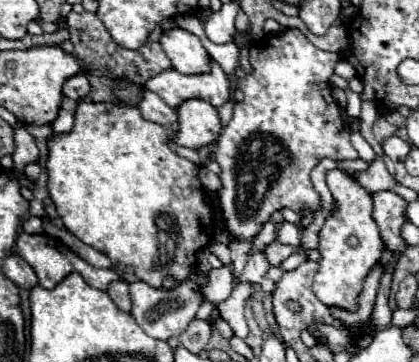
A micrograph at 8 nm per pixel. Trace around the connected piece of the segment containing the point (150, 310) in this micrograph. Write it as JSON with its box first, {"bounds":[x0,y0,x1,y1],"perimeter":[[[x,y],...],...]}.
{"bounds":[128,281,202,341],"perimeter":[[[132,281],[128,289],[130,289],[130,301],[132,301],[132,317],[150,337],[162,339],[162,341],[180,335],[186,329],[186,325],[194,319],[202,301],[202,295],[194,281],[184,281],[172,291],[158,291],[146,285],[144,281]]]}

